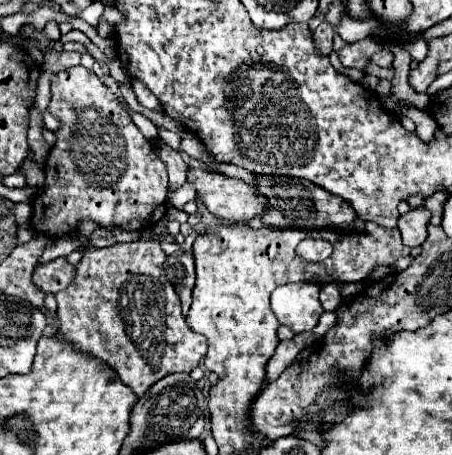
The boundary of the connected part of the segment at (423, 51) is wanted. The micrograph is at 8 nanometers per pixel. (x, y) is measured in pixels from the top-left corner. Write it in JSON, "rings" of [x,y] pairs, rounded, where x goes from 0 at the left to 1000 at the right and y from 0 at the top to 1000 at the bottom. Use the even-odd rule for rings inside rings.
{"rings":[[[925,75],[925,79],[916,79],[912,88],[898,92],[898,110],[907,114],[907,123],[912,123],[920,136],[929,136],[929,132],[938,132],[942,119],[947,119],[947,97],[942,97],[938,84]]]}

